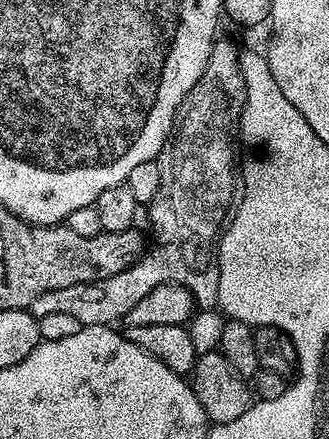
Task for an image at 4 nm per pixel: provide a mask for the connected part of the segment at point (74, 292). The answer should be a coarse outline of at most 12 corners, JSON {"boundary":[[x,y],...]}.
{"boundary":[[217,38],[160,150],[147,208],[154,259],[32,302],[119,324],[163,283],[220,298],[220,219],[246,88],[241,52]]}

